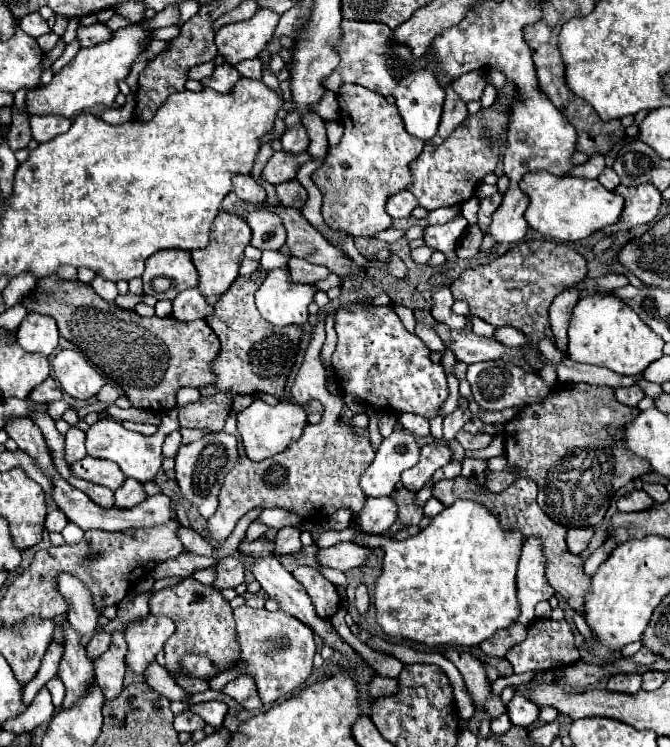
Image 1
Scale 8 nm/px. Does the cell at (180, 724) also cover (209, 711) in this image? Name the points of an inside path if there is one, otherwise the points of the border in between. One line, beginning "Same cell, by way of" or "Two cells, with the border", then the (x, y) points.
Two cells, with the border (189, 709), (194, 714), (197, 714), (200, 718), (202, 718), (202, 720), (206, 722), (207, 725)

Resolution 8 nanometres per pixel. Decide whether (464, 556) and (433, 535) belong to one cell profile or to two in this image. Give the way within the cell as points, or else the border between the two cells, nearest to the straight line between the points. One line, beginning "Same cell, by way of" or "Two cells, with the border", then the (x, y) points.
Same cell, by way of (457, 547)

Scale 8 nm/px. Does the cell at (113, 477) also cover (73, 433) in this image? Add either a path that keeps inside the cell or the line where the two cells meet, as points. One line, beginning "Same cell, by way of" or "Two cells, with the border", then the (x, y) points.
Two cells, with the border (70, 467), (73, 466), (76, 462), (83, 460), (84, 458), (86, 458), (86, 456), (89, 455)

